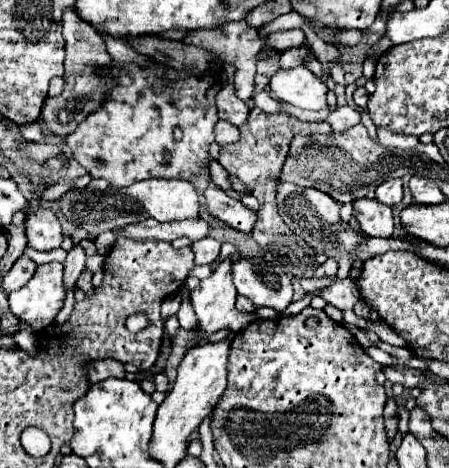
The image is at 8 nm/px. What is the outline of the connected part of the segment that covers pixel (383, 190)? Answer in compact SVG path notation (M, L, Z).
M386 180L376 188L376 200L386 206L396 206L402 200L402 182L400 180Z

